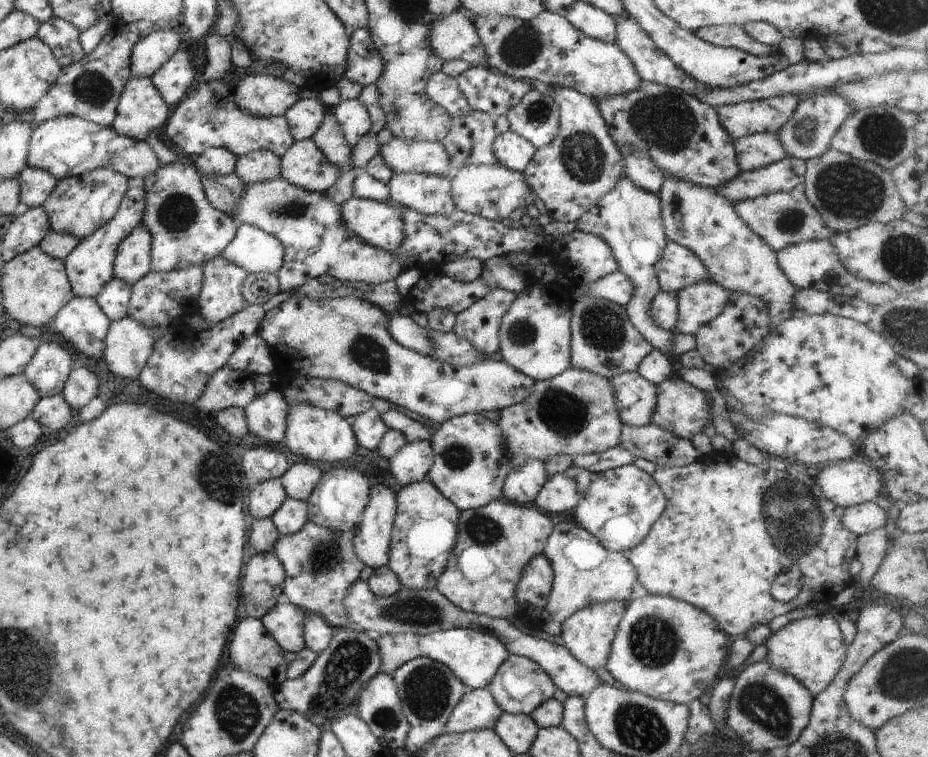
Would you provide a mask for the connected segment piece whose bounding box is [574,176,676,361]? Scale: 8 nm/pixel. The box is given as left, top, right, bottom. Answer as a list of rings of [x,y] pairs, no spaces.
[[[621,177],[609,192],[600,196],[575,222],[577,230],[597,235],[613,253],[617,268],[632,284],[632,295],[624,306],[629,322],[652,344],[675,361],[675,353],[668,351],[672,335],[655,326],[649,316],[653,295],[660,290],[655,276],[654,264],[659,260],[667,242],[661,224],[659,199],[642,188],[637,188],[627,177]]]

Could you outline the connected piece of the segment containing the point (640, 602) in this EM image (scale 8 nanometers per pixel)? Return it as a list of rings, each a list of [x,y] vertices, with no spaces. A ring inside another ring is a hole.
[[[661,596],[634,598],[625,607],[610,644],[605,669],[631,691],[663,701],[685,704],[717,679],[730,638],[705,612]]]

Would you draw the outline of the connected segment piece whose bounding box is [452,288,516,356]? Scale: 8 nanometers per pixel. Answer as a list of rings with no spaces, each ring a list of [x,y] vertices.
[[[489,289],[481,300],[455,315],[452,333],[464,338],[485,356],[498,350],[497,329],[515,293],[503,289]]]

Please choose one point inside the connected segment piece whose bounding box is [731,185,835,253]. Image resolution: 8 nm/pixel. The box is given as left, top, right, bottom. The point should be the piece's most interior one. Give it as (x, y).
(781, 219)

